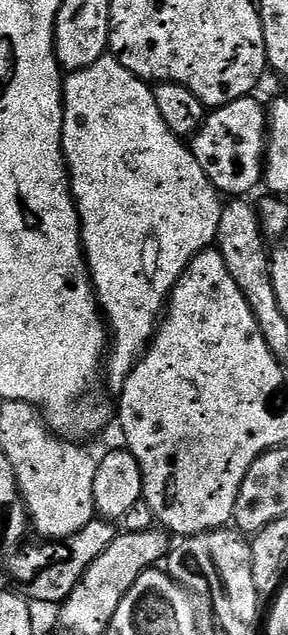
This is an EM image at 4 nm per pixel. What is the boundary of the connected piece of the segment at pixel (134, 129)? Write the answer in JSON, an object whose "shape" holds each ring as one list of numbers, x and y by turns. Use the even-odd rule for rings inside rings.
{"shape":[[105,56,94,60,90,68,71,71,64,80,64,123,62,124,62,144,64,158,68,161,68,176,72,183,72,197,76,199,76,211,80,217,80,245,84,258,88,261,88,272,92,276,92,287,96,289,99,309,102,311,106,325,110,331,110,353,106,358,106,374,113,388,123,386,130,372,136,367,136,361,144,355,152,337,156,335,156,327,165,313,168,296,175,288,182,272,190,264,194,256,201,250,209,249,218,236,219,218,222,209,222,195,213,188,206,172,202,172,202,164,192,155,191,149,175,134,166,128,166,120,162,120,162,112,158,112,158,104,154,104,153,87,144,79,134,76,117,58]]}

